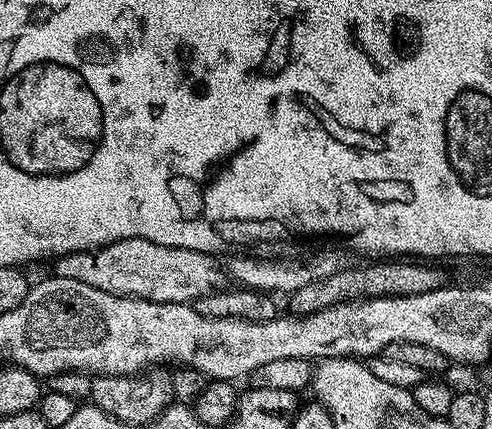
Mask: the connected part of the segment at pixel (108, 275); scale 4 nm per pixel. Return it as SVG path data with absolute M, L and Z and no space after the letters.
M121 239L117 243L109 243L100 249L77 251L64 257L54 258L54 276L65 279L77 279L77 283L85 283L89 287L97 287L97 291L109 291L109 295L118 297L136 297L142 301L153 303L177 303L189 305L210 293L218 293L225 281L225 273L218 265L218 260L205 253L189 251L181 247L165 247L161 243L153 243L149 239Z

